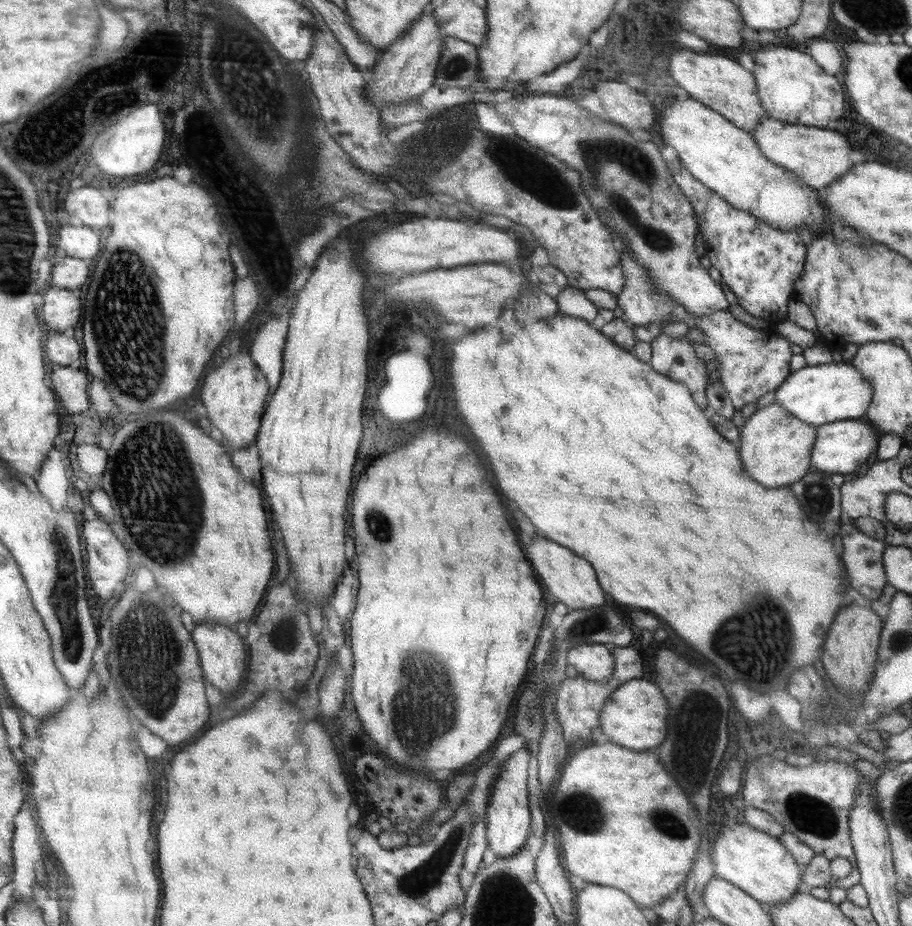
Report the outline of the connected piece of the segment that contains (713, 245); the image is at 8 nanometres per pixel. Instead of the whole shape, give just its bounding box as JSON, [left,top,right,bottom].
[667,160,807,322]

